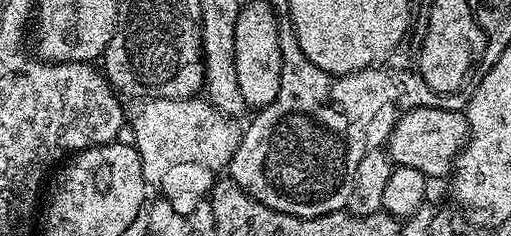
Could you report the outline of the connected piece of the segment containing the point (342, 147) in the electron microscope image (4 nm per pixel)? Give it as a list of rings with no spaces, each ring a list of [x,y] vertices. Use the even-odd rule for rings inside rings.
[[[278,24],[277,29],[281,47],[279,94],[275,94],[275,102],[260,109],[254,115],[257,117],[249,125],[244,125],[241,144],[235,150],[227,169],[228,179],[263,202],[263,206],[271,206],[271,210],[292,216],[322,216],[342,211],[347,202],[347,194],[351,194],[355,166],[359,166],[363,154],[367,154],[372,148],[381,148],[388,141],[397,119],[404,112],[409,112],[412,108],[462,111],[463,100],[460,100],[460,95],[431,90],[431,86],[423,82],[420,73],[405,77],[396,70],[382,74],[372,67],[364,76],[337,80],[337,84],[333,84],[333,80],[325,80],[321,72],[313,72],[313,68],[309,68],[309,64],[301,60],[301,52],[297,52],[297,44],[293,44],[293,32],[289,32],[289,28],[282,28]]]

